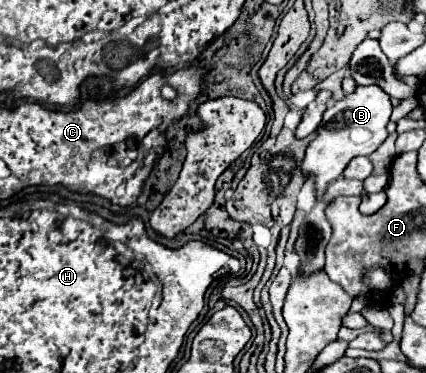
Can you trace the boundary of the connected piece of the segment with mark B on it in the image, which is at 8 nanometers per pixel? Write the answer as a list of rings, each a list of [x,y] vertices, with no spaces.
[[[358,86],[354,94],[348,94],[332,108],[324,112],[322,124],[318,128],[318,136],[308,144],[306,158],[302,162],[304,176],[314,178],[316,198],[322,200],[330,182],[338,180],[348,166],[348,162],[356,156],[370,156],[388,136],[386,124],[392,114],[390,96],[382,92],[378,86]]]

